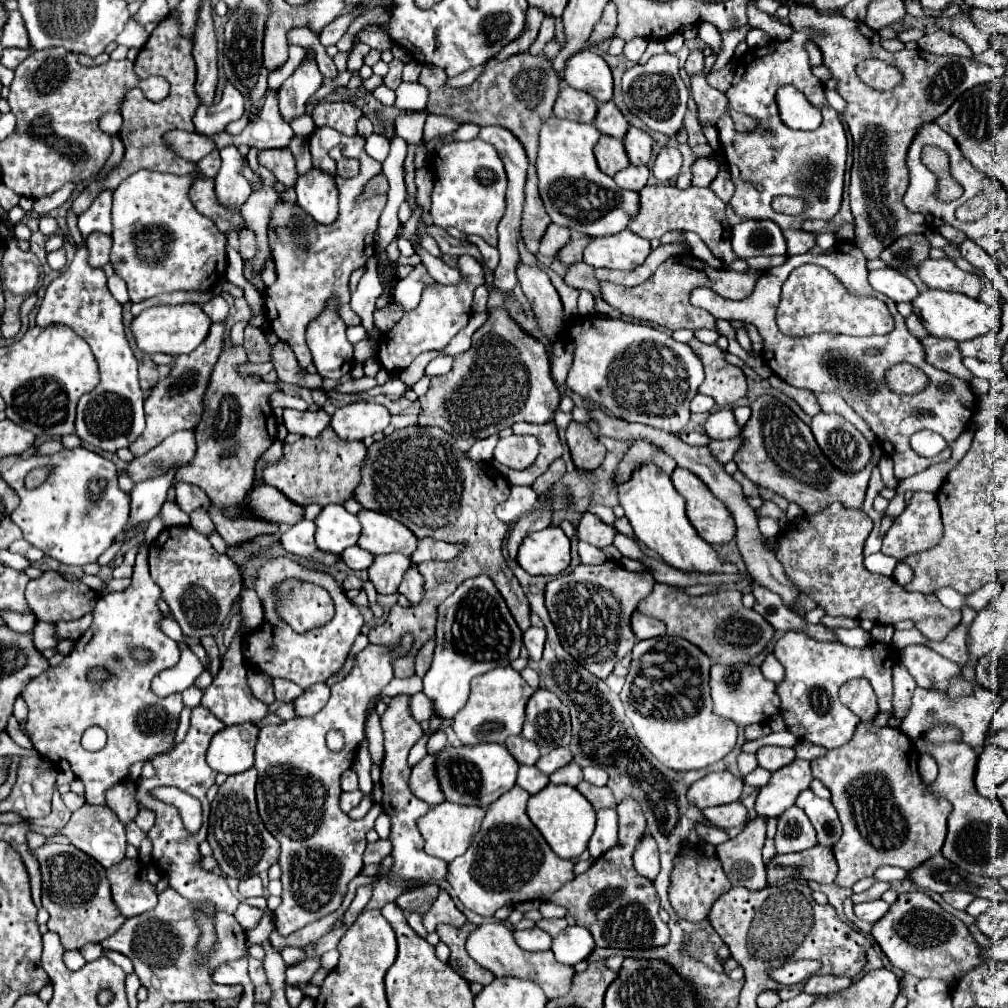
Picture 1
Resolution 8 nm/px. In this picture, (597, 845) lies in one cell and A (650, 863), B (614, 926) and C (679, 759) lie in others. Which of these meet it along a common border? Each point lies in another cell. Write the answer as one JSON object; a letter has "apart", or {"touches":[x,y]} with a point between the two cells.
{"A":"apart","B":{"touches":[617,835]},"C":"apart"}

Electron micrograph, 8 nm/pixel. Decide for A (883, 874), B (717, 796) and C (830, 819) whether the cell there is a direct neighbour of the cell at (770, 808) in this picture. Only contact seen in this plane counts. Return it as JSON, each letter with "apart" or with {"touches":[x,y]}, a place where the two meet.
{"A":"apart","B":"apart","C":{"touches":[799,794]}}

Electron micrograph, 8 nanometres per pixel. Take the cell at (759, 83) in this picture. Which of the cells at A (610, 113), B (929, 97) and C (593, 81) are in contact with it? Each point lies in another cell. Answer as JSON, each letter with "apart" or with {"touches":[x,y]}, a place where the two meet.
{"A":"apart","B":{"touches":[805,28]},"C":"apart"}

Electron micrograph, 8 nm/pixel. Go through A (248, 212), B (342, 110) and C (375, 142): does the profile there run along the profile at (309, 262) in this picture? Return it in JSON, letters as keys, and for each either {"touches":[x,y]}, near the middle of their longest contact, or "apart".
{"A":{"touches":[268,226]},"B":{"touches":[336,130]},"C":{"touches":[369,154]}}

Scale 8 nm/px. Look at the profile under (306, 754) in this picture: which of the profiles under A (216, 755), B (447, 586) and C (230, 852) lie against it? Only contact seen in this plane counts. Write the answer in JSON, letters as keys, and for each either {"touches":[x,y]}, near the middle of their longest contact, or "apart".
{"A":{"touches":[255,747]},"B":{"touches":[406,654]},"C":{"touches":[261,817]}}

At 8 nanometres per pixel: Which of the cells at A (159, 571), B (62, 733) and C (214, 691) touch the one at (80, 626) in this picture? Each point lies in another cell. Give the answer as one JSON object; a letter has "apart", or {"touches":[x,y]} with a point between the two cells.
{"A":"apart","B":{"touches":[89,626]},"C":"apart"}

